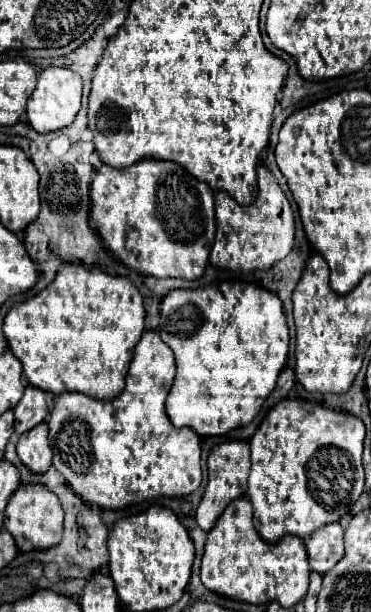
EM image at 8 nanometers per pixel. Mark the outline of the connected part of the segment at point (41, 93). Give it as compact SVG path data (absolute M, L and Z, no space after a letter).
M49 66L41 70L37 86L27 102L27 122L37 132L53 132L69 126L75 120L79 108L81 108L81 76L69 68Z

